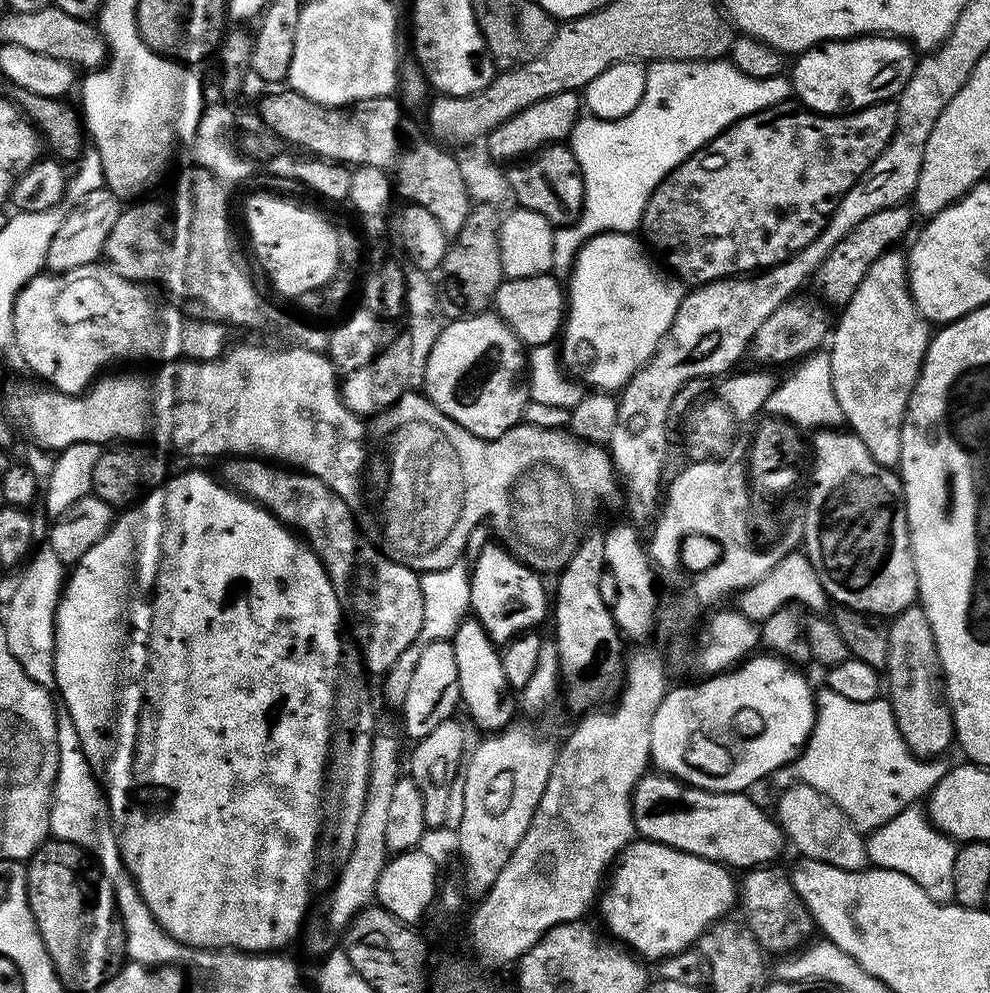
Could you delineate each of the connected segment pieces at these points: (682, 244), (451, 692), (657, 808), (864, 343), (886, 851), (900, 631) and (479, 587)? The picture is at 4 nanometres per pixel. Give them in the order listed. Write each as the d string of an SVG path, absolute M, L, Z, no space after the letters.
M796 102L775 104L761 112L750 112L741 120L733 122L729 128L724 129L719 136L715 136L707 144L697 147L693 151L696 152L693 156L685 155L676 167L656 185L654 191L648 195L648 201L644 207L642 233L644 232L645 237L643 236L643 239L649 245L652 243L658 251L664 252L664 260L669 264L667 267L688 286L709 284L715 280L727 280L737 274L755 274L761 270L773 268L775 264L781 264L784 260L788 260L798 250L810 246L810 242L814 242L814 238L818 238L818 234L828 223L828 217L836 211L840 197L845 196L850 190L850 186L854 186L857 180L867 172L868 167L880 157L884 147L892 141L892 135L895 132L896 104L892 102L872 104L869 108L860 108L845 114L835 115L821 115L818 112L811 112Z
M451 639L430 642L419 657L418 666L412 675L410 688L406 693L402 711L404 728L408 731L409 741L426 738L442 722L453 719L461 707L460 687L458 686L458 661L454 658Z
M667 774L641 776L631 795L635 831L645 840L747 870L771 865L786 848L783 828L744 792L707 792Z
M889 250L881 252L879 258L872 263L870 270L866 270L866 274L862 278L862 282L858 282L858 290L854 290L854 294L848 299L847 304L843 305L840 321L835 321L834 327L830 332L830 344L832 340L832 348L828 352L830 358L830 370L832 371L832 385L834 386L834 394L838 394L838 406L842 406L842 414L844 415L844 424L850 429L855 436L862 442L866 442L866 450L870 450L870 454L874 454L874 462L878 462L883 468L895 469L900 463L900 451L902 450L902 422L904 415L908 409L908 399L916 385L916 379L920 373L920 367L924 365L924 355L928 349L928 341L930 339L929 321L921 316L920 311L916 309L916 303L912 300L912 295L908 289L908 262L903 251Z
M919 807L902 810L890 822L867 833L869 861L877 868L898 870L898 874L909 876L922 888L931 900L948 902L954 894L954 858L957 845L952 837L945 836L932 825L931 820Z
M913 606L891 617L887 629L886 699L892 705L894 722L906 746L915 756L943 757L944 751L953 747L956 728L952 725L952 710L946 699L944 671L940 669L940 655L934 642L934 634L930 630L930 622L923 608Z
M488 544L476 556L476 565L470 568L472 584L471 611L475 613L483 624L489 638L495 640L497 645L503 646L509 640L519 636L521 632L535 629L536 624L544 620L544 615L550 612L550 592L544 589L541 573L531 568L521 557L513 554L507 547L499 548L496 544Z

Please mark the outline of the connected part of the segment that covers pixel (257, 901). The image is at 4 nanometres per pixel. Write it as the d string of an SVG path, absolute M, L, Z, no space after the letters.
M184 472L181 476L169 475L164 483L152 489L139 502L125 507L113 519L107 534L98 538L98 542L94 542L94 546L90 546L90 550L86 554L82 554L82 558L74 565L67 577L66 587L60 594L60 604L56 607L56 683L54 688L58 696L58 691L60 691L61 697L59 696L59 699L62 704L62 699L64 699L64 704L68 707L65 708L66 714L76 728L85 758L93 766L99 768L100 764L101 769L99 768L99 771L102 773L102 784L106 789L113 817L117 821L124 820L124 825L121 823L118 828L121 856L125 860L125 867L128 868L132 879L136 882L136 887L140 890L140 895L148 904L152 917L178 943L187 944L193 950L235 950L253 954L272 954L277 950L287 949L284 947L295 936L297 939L301 935L306 921L309 919L310 909L313 907L312 895L319 888L324 890L329 887L330 876L328 880L327 872L332 860L336 866L343 865L354 846L354 840L358 834L358 824L368 797L372 740L377 731L376 712L372 709L372 692L368 689L367 680L369 677L366 675L360 653L355 643L348 641L347 644L343 634L340 633L343 628L344 631L346 628L346 616L342 611L341 593L336 591L336 587L332 584L332 579L328 576L328 571L324 568L324 563L320 561L320 556L316 553L315 548L301 539L289 525L268 511L263 504L241 494L227 483L217 480L208 472Z

